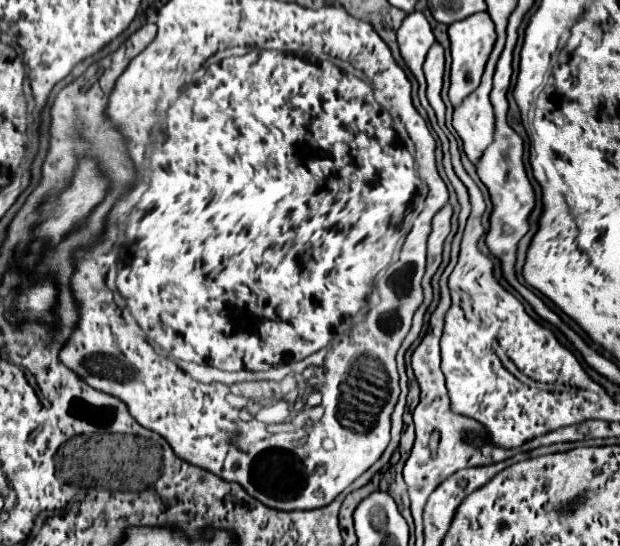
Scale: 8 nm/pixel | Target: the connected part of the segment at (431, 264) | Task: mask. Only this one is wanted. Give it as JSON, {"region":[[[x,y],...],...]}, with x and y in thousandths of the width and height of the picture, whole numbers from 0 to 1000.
{"region":[[[719,374],[706,396],[700,396],[695,408],[695,425],[689,440],[689,478],[687,478],[687,502],[684,502],[684,513],[681,513],[681,524],[684,524],[684,557],[671,568],[668,575],[668,590],[684,590],[684,575],[697,553],[697,524],[694,524],[694,513],[697,505],[703,502],[710,480],[713,480],[715,451],[718,438],[727,421],[727,397],[729,377]]]}

